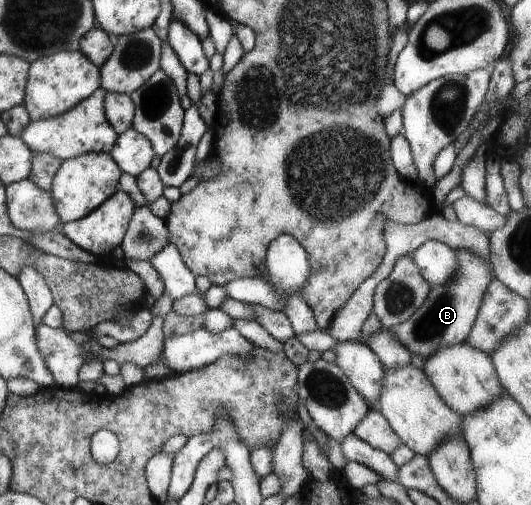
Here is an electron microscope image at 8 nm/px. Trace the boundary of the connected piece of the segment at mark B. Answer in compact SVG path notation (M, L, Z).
M455 248L455 252L457 252L455 262L459 266L455 278L447 280L445 284L441 282L433 286L425 302L417 308L409 320L391 327L391 334L401 342L401 346L405 346L411 352L410 356L429 358L433 351L438 352L441 348L464 342L475 324L487 287L495 278L490 260L483 260L475 256L475 252L465 248Z

